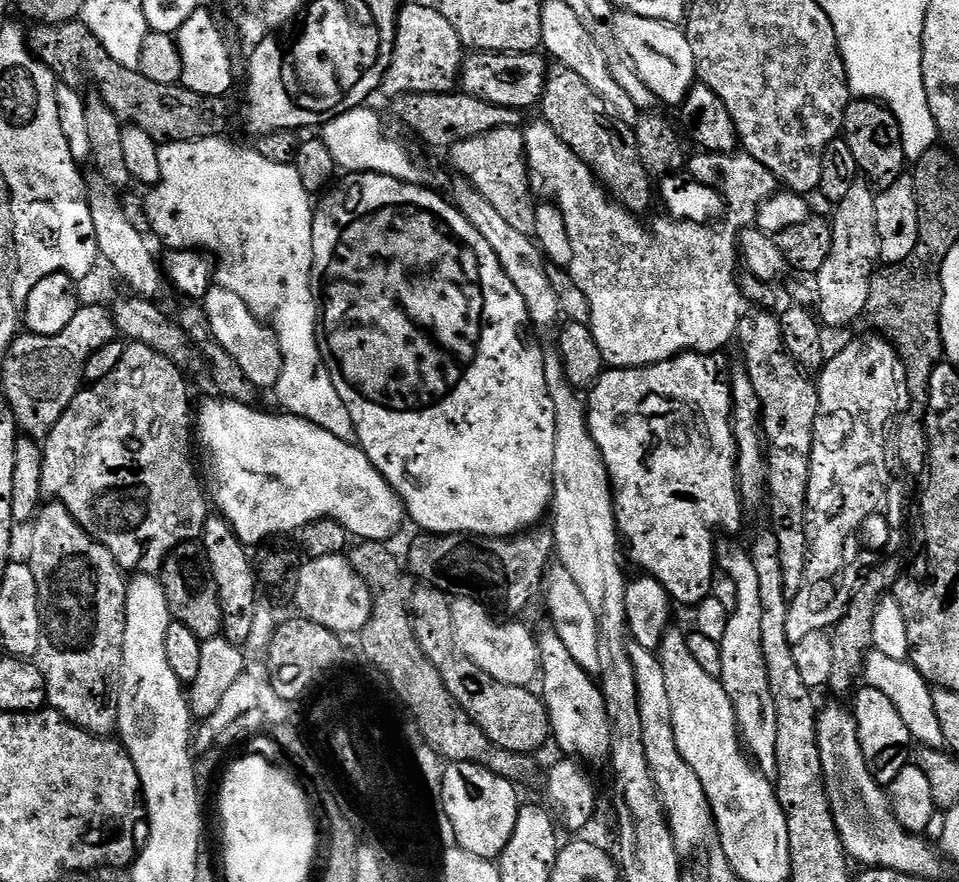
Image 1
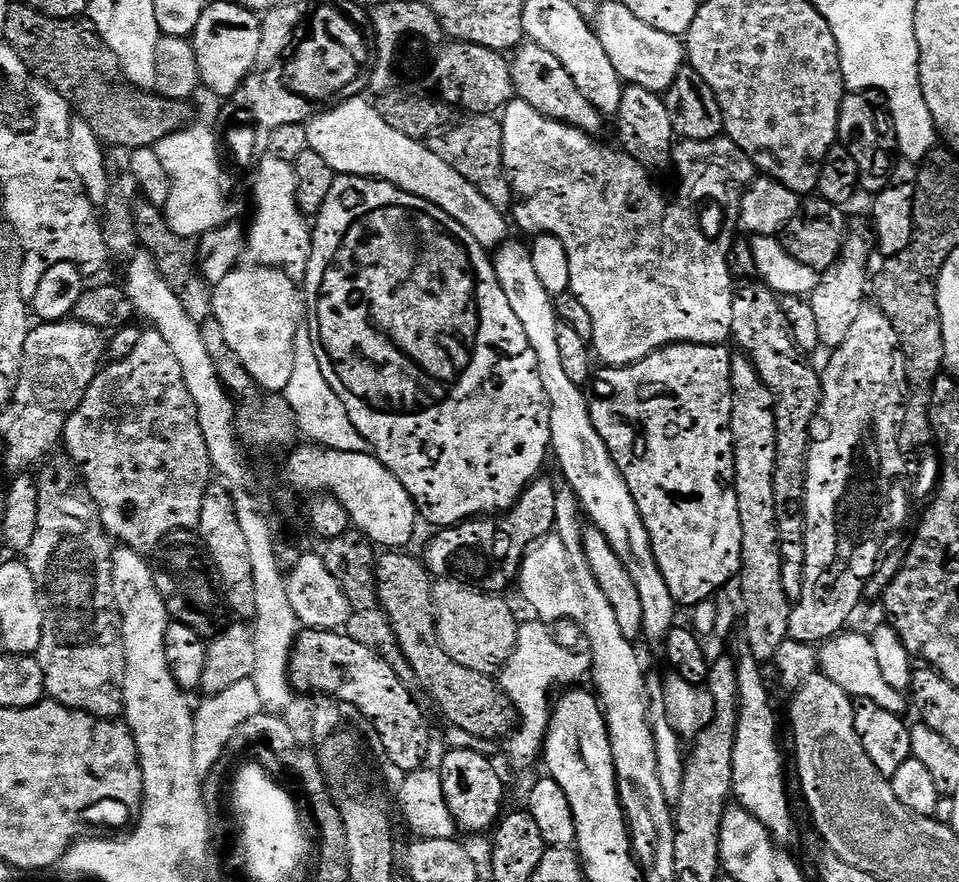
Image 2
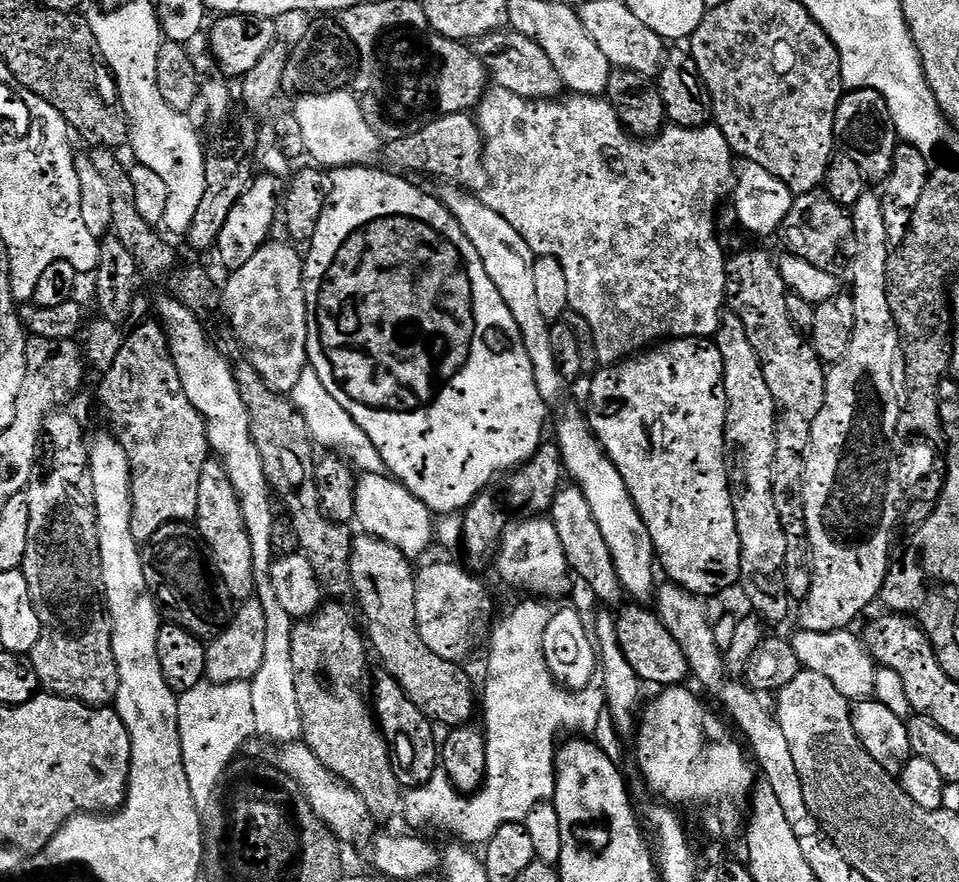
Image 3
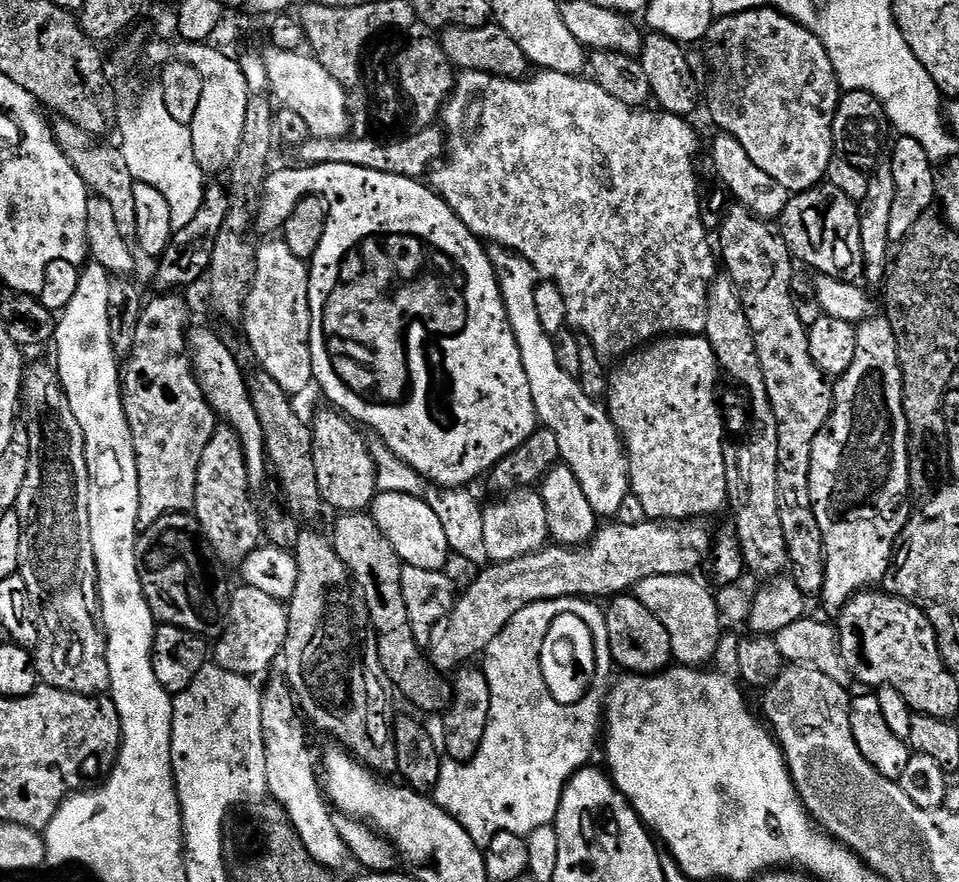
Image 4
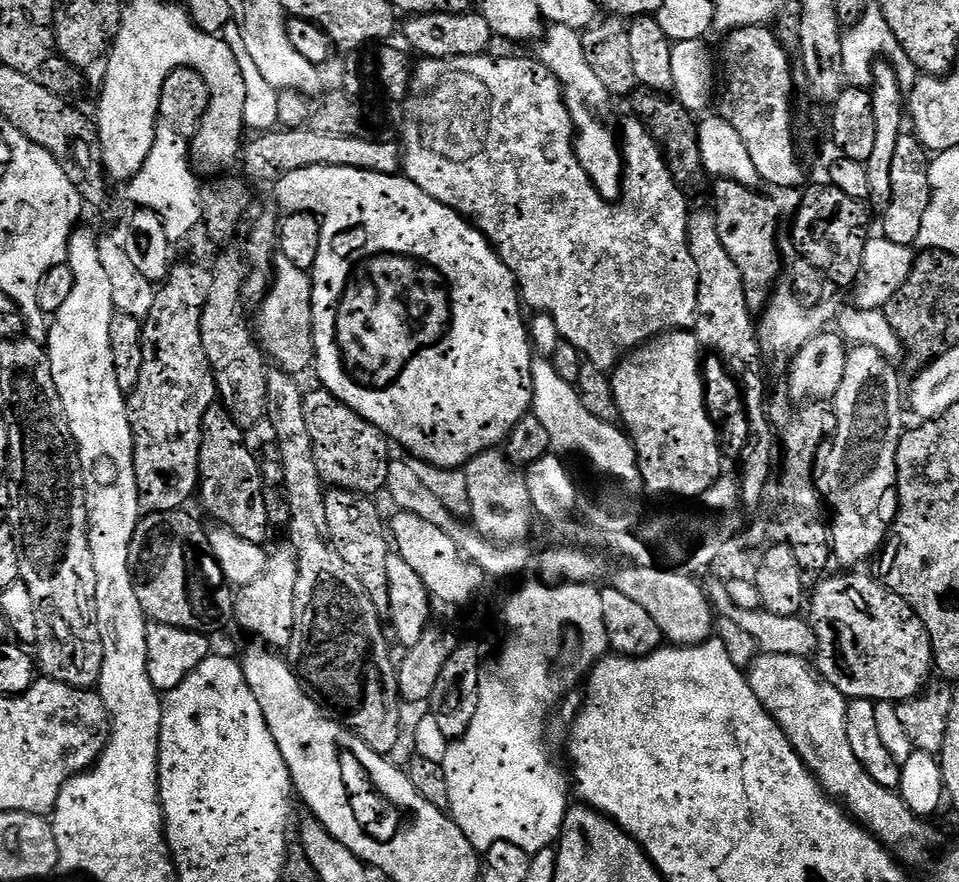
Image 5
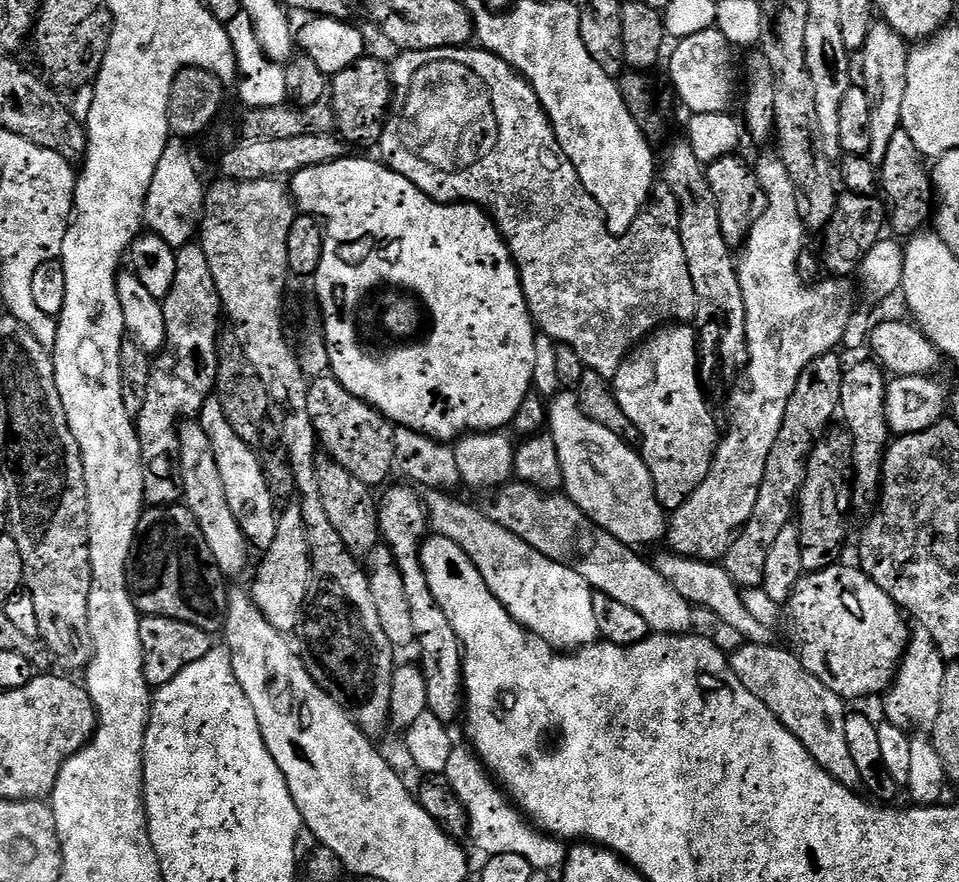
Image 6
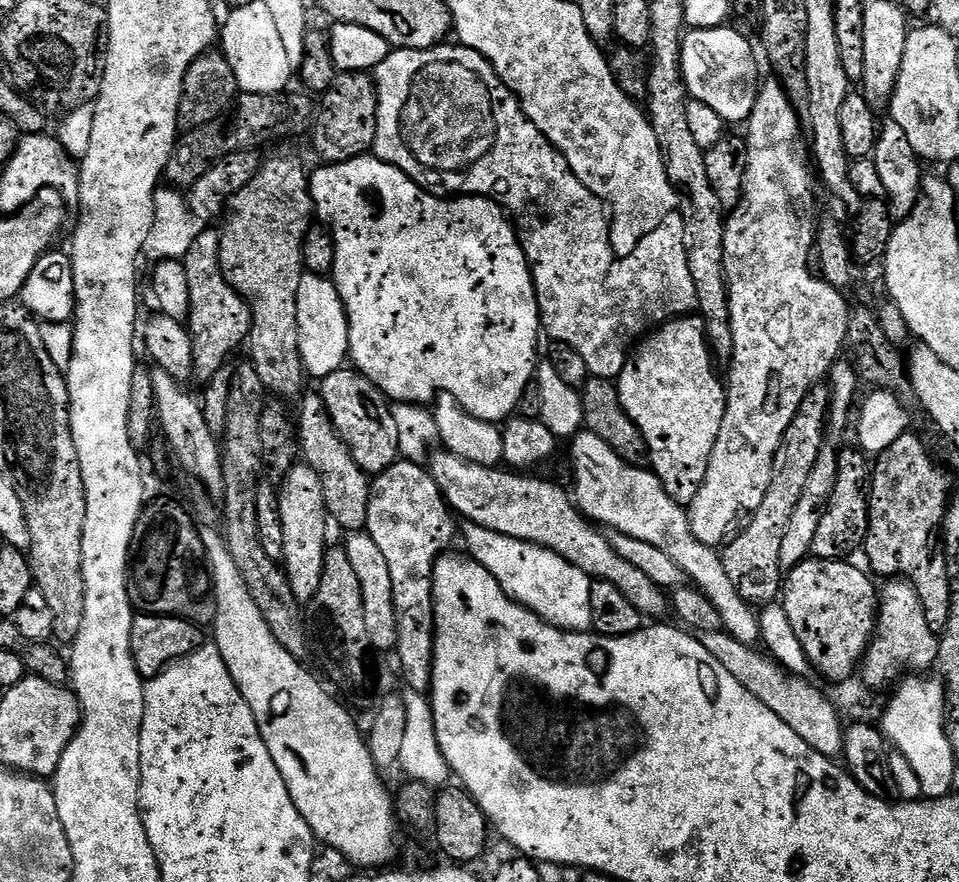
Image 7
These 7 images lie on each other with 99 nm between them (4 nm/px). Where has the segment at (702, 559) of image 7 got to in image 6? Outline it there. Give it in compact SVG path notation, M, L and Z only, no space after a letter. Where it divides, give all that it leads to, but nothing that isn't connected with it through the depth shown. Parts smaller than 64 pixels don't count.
M568 390L551 397L547 431L554 446L558 446L558 462L562 462L564 475L563 491L598 527L629 546L665 539L666 510L658 502L643 455L633 445L591 421L580 409L577 397Z

